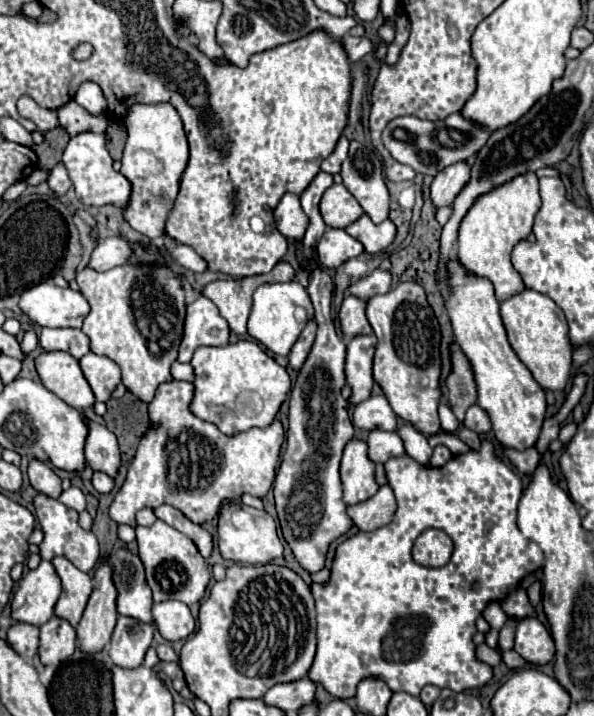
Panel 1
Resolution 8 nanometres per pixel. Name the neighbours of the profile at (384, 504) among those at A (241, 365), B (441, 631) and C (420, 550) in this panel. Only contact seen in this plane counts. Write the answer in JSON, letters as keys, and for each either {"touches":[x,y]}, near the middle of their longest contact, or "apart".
{"A":"apart","B":{"touches":[392,515]},"C":"apart"}

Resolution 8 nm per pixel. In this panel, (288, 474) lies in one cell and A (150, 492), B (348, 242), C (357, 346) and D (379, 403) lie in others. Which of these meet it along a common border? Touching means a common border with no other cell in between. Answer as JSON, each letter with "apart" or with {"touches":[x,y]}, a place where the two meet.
{"A":{"touches":[275,474]},"B":{"touches":[319,264]},"C":{"touches":[344,362]},"D":{"touches":[350,418]}}

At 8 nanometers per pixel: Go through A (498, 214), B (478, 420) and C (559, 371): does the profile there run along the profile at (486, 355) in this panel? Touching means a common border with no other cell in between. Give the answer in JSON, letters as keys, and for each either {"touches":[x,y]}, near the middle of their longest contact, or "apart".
{"A":{"touches":[479,277]},"B":{"touches":[486,414]},"C":{"touches":[515,352]}}

